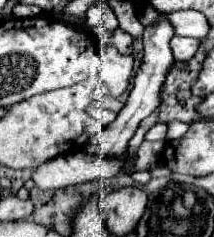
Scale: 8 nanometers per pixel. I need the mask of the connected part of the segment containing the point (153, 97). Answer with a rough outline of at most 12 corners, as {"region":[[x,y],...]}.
{"region":[[166,19],[144,29],[144,59],[118,117],[86,145],[122,155],[156,111],[174,59]]}

